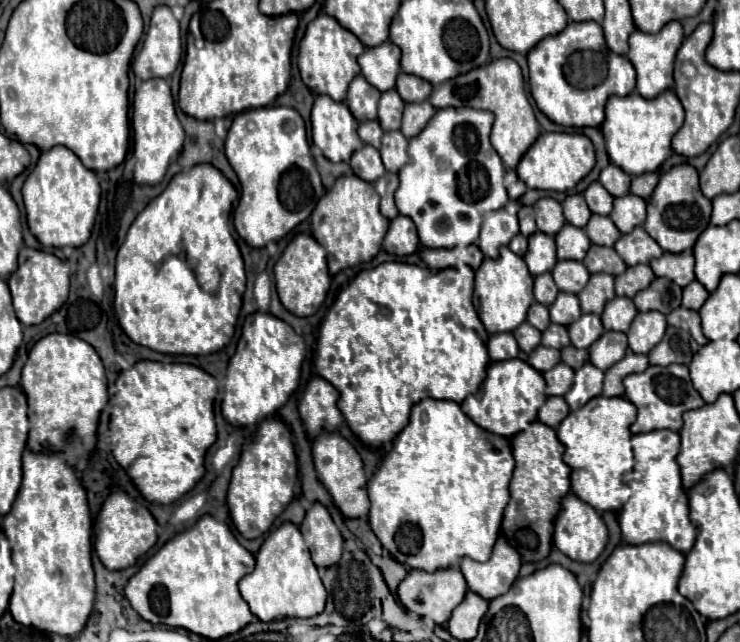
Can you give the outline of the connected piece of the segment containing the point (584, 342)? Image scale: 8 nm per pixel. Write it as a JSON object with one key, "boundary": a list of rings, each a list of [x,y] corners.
{"boundary":[[[584,313],[578,321],[568,325],[568,333],[570,333],[572,345],[578,349],[584,349],[584,347],[590,347],[604,333],[604,327],[598,315]]]}

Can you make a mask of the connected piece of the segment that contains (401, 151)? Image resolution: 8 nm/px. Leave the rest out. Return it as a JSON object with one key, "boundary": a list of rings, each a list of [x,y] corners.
{"boundary":[[[386,131],[382,135],[382,145],[380,145],[380,155],[384,161],[384,167],[392,173],[398,173],[406,163],[408,163],[408,139],[400,131]]]}

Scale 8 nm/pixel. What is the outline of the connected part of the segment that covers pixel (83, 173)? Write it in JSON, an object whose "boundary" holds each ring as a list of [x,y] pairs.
{"boundary":[[[58,145],[40,155],[34,171],[22,185],[22,197],[28,227],[42,245],[80,247],[90,239],[100,203],[100,185],[96,173],[86,169],[68,147]]]}

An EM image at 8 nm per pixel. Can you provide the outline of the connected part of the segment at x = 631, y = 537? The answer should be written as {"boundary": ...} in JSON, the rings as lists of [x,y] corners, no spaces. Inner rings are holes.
{"boundary":[[[666,429],[632,434],[630,447],[634,455],[634,467],[626,473],[626,479],[632,495],[617,513],[624,541],[630,545],[666,541],[674,549],[688,553],[696,539],[696,527],[688,517],[688,497],[682,487],[680,469],[676,463],[676,455],[680,451],[680,435]]]}

